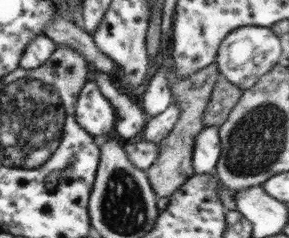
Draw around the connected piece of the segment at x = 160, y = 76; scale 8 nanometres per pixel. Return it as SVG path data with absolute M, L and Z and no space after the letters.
M162 66L146 82L142 110L150 118L161 114L173 102L166 70Z

